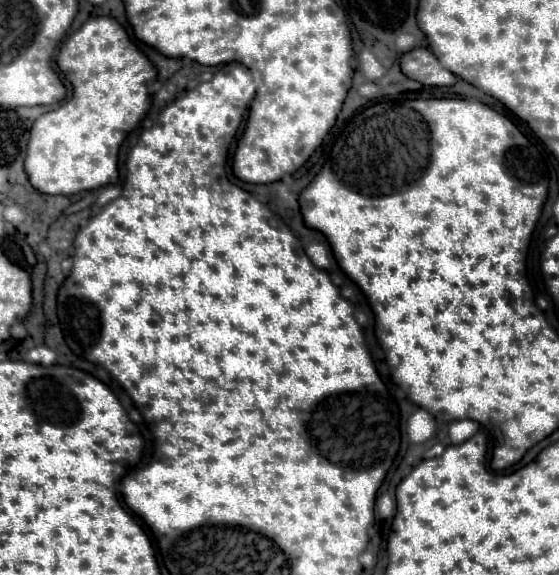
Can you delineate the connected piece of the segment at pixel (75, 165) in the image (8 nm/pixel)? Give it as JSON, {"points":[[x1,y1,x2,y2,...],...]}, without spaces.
{"points":[[95,17,73,33,59,49,57,67,73,85,73,95,61,107,43,113,29,131,25,157,25,173,29,183,47,195,75,195,119,181,117,153,125,135,139,123,149,109,147,87,157,79,157,71,149,59,131,43,125,29,111,17]]}

